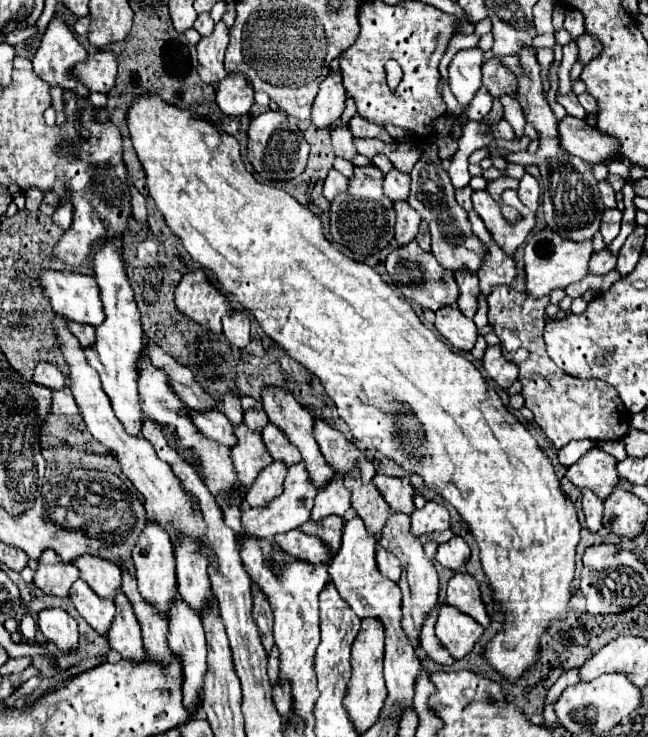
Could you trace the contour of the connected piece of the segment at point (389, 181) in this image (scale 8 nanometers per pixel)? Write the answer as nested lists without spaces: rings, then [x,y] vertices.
[[[392,169],[384,175],[384,193],[390,197],[390,201],[400,201],[410,195],[410,175],[400,173],[398,169]]]

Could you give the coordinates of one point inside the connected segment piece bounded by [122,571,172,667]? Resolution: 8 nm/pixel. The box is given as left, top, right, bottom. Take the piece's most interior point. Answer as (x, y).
(154, 627)

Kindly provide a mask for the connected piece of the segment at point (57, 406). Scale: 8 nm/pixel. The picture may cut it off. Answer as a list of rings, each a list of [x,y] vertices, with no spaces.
[[[64,385],[64,389],[60,389],[60,391],[54,393],[52,413],[54,415],[74,415],[74,413],[78,413],[78,405],[76,405],[74,395],[70,393],[68,385]]]

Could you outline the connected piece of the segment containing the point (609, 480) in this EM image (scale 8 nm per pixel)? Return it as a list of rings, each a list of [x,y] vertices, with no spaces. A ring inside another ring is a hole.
[[[592,447],[566,469],[566,477],[574,485],[588,487],[600,499],[606,499],[612,493],[614,485],[618,483],[618,473],[614,465],[616,465],[616,459],[612,455],[608,455],[600,447]]]

